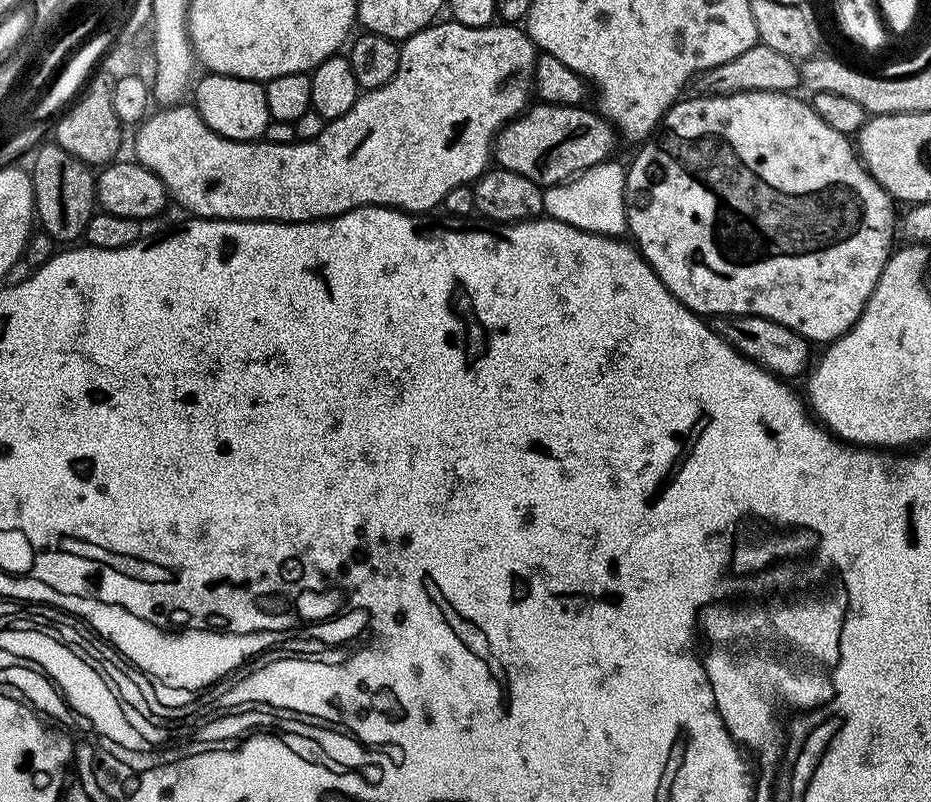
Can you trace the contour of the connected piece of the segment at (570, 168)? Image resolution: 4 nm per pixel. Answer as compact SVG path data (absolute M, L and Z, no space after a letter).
M533 103L497 132L495 163L547 189L570 181L588 168L607 161L616 148L618 133L599 111L587 112L586 109L570 104Z

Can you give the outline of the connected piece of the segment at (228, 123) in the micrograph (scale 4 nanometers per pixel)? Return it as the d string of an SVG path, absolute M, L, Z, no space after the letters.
M208 72L200 81L198 80L194 84L194 107L196 113L206 122L206 126L210 126L210 130L225 136L227 140L256 142L263 137L260 135L267 130L272 115L266 106L266 90L261 81L223 76L217 72Z

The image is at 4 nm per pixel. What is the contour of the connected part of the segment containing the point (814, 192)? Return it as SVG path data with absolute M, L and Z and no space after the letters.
M735 92L729 96L706 96L703 94L693 95L693 100L687 98L681 99L673 104L671 110L665 114L662 127L655 133L654 141L645 143L644 148L640 152L640 157L628 164L625 178L625 210L628 215L627 231L630 233L631 239L634 241L635 247L641 256L648 261L648 264L658 274L658 278L666 285L669 290L678 297L691 312L695 312L704 318L714 316L761 316L767 320L778 322L782 326L786 326L790 330L794 330L800 336L804 336L809 342L815 342L820 346L827 345L833 340L837 340L840 336L844 336L858 322L858 318L864 313L866 302L870 302L870 294L874 294L874 286L878 286L878 278L882 274L882 270L886 266L888 257L893 251L892 235L895 237L898 232L898 211L897 205L894 203L888 191L884 189L878 181L868 173L868 169L864 167L857 149L854 147L853 141L847 135L838 130L834 130L834 126L826 126L826 122L822 122L822 118L818 118L818 114L814 114L811 103L807 99L799 100L799 95L785 94L783 92Z

